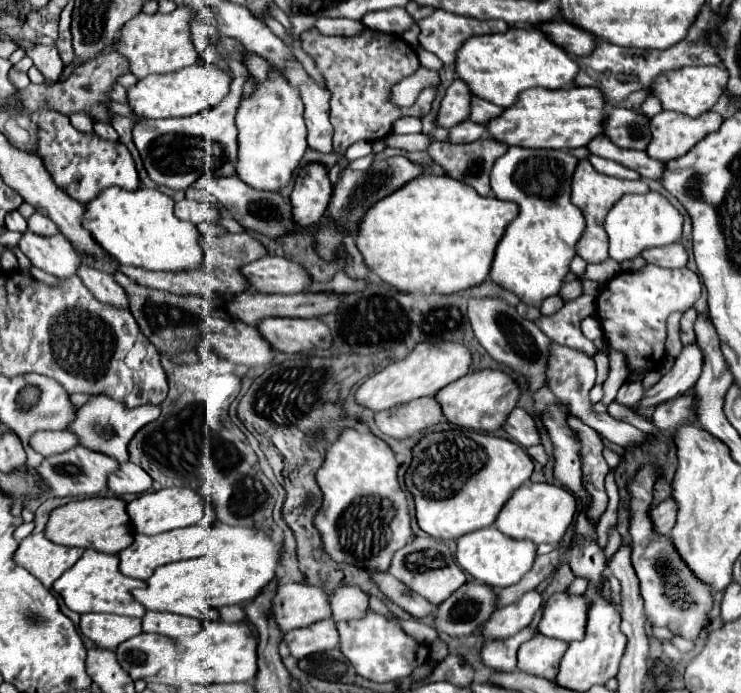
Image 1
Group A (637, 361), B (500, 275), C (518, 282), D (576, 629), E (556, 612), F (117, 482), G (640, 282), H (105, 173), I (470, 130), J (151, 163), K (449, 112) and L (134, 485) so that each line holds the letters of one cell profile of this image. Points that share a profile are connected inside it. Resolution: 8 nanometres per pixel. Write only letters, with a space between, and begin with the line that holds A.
A G
B C
D E
F L
H
I
J
K

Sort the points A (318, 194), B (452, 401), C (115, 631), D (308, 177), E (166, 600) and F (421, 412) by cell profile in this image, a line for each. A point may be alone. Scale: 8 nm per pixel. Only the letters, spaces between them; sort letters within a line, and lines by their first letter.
A D
B
C
E
F

